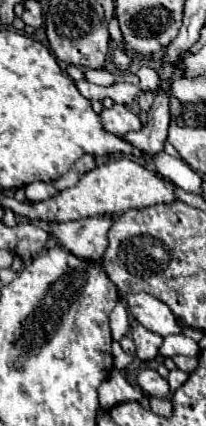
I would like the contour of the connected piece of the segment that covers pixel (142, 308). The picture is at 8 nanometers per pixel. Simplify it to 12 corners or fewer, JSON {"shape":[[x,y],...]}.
{"shape":[[127,294],[125,302],[145,326],[163,338],[181,332],[169,306],[155,296]]}

